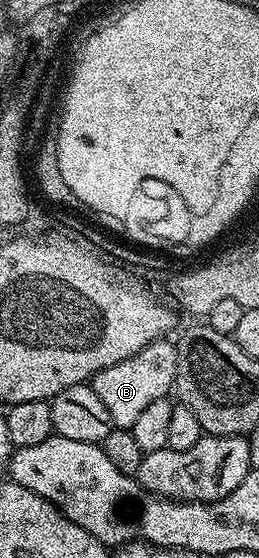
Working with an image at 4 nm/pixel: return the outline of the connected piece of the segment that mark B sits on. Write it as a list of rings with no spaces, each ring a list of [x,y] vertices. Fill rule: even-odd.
[[[158,339],[135,355],[106,369],[100,369],[91,378],[91,384],[103,407],[111,411],[114,426],[119,429],[132,429],[135,419],[139,419],[139,415],[150,403],[155,403],[155,399],[166,396],[174,388],[176,379],[177,346],[172,340],[169,342],[169,339]]]

